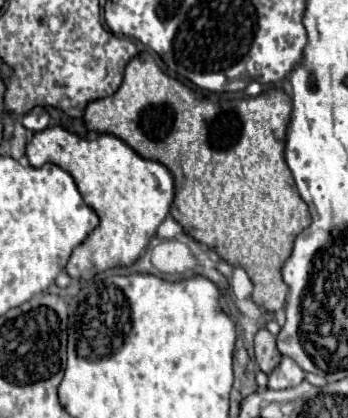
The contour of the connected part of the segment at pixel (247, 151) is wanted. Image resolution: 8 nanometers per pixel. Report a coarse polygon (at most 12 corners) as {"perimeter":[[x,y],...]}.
{"perimeter":[[149,53],[89,131],[175,179],[171,217],[275,313],[311,225],[281,89],[203,103]]}

